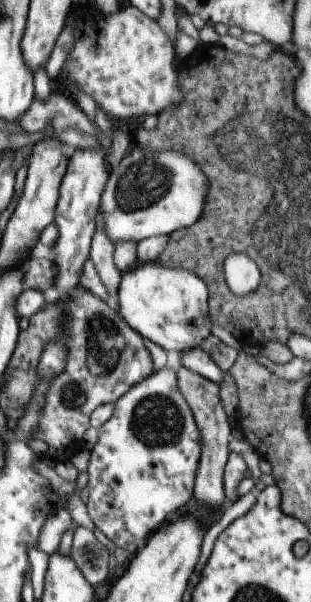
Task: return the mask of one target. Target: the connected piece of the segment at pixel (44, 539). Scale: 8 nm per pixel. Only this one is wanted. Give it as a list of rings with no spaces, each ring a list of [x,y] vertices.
[[[65,508],[55,510],[48,516],[40,530],[36,549],[49,555],[56,552],[64,532],[68,532],[72,528],[74,528],[74,521],[70,512]]]

